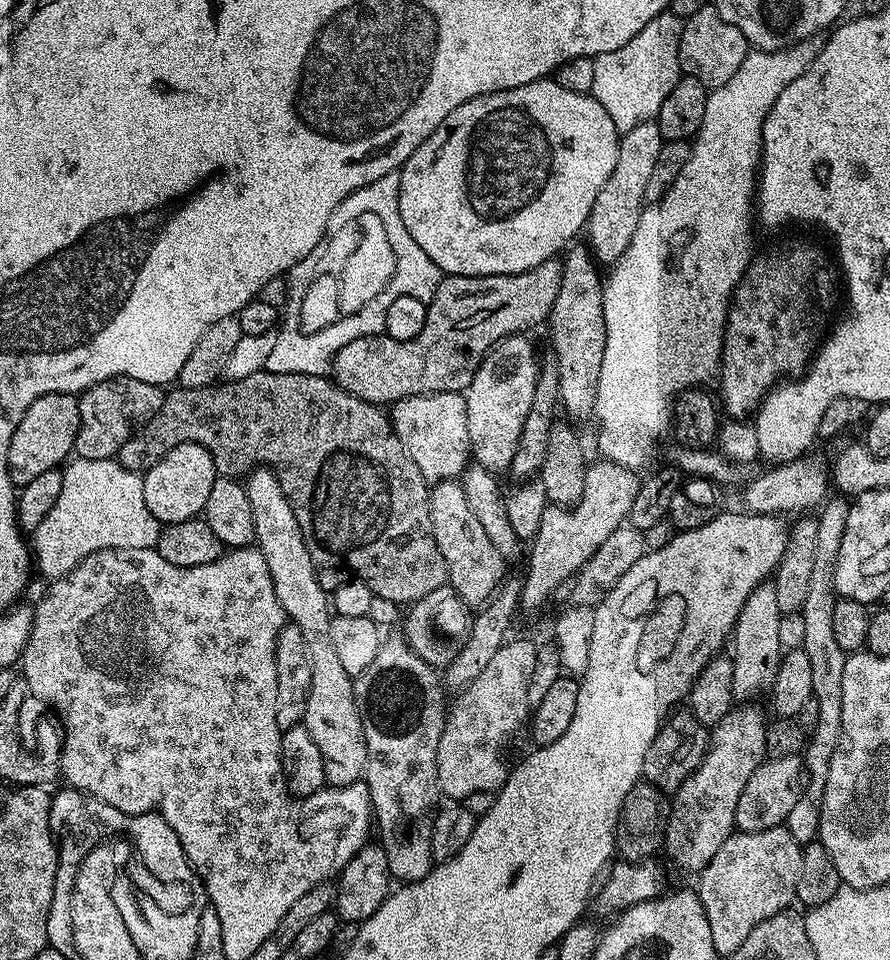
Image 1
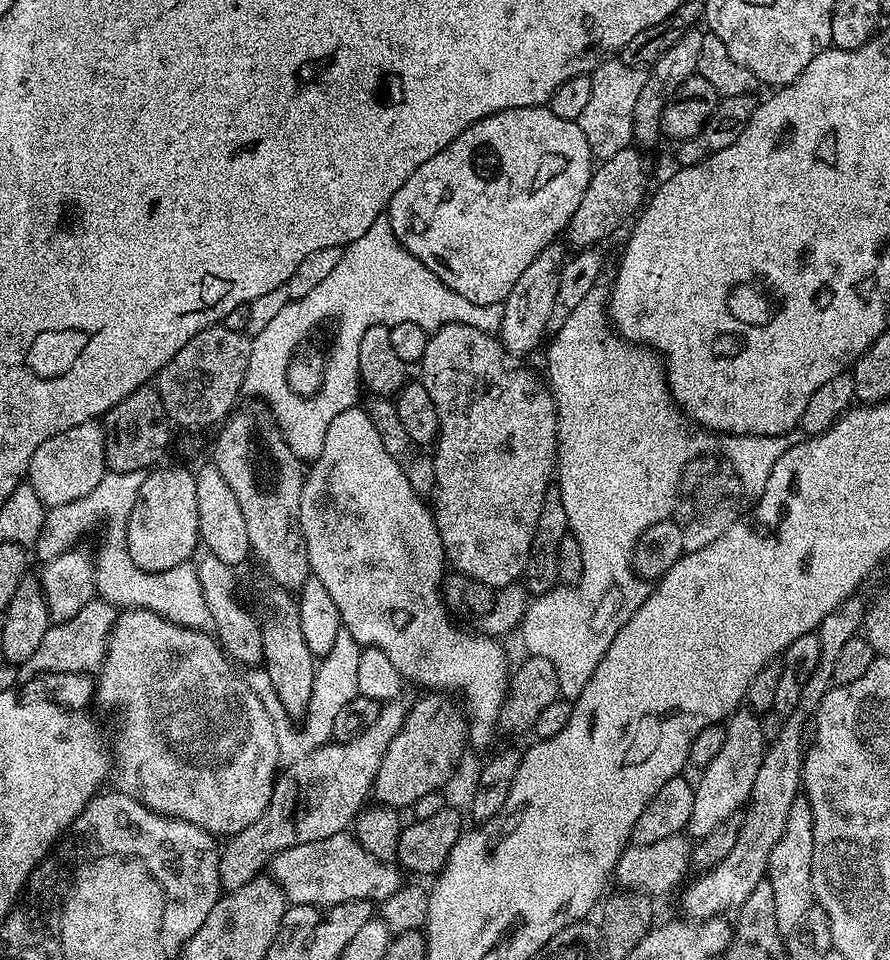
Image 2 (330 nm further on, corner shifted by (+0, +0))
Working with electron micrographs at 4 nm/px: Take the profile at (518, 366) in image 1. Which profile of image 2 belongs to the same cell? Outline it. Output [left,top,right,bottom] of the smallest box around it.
[498,250,561,354]

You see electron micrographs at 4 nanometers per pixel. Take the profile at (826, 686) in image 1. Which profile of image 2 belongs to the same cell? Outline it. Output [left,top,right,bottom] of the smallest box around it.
[770,798,814,934]

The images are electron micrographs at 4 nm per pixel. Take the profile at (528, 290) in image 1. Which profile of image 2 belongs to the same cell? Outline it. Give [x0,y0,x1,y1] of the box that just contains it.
[566,146,650,249]

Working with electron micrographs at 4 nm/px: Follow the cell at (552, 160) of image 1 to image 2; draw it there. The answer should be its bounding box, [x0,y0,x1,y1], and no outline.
[386,106,594,304]

